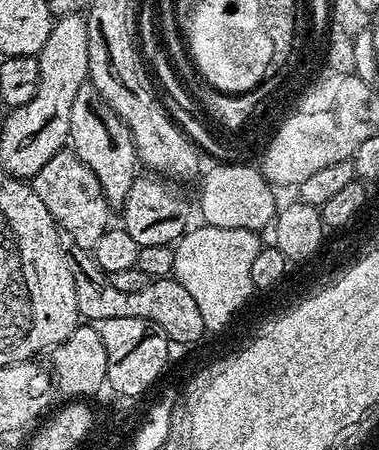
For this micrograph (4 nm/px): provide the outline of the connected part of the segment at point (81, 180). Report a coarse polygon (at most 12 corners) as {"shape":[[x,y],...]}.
{"shape":[[64,149],[29,182],[60,232],[91,253],[109,228],[97,177]]}

